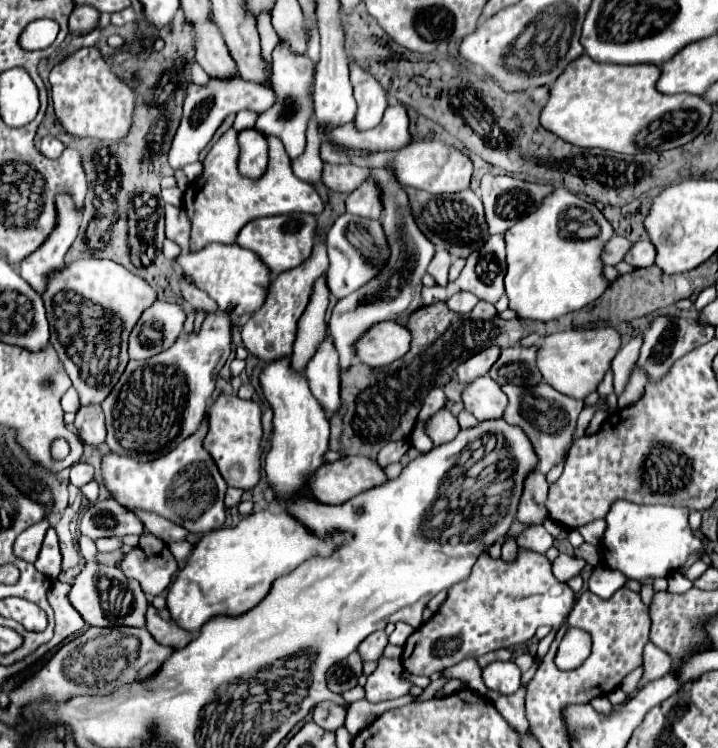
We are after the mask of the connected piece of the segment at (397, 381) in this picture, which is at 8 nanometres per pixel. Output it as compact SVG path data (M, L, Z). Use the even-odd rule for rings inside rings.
M446 302L422 306L408 316L406 328L412 334L412 344L400 360L384 368L352 362L348 370L340 372L340 408L330 418L332 434L328 450L340 452L342 456L360 454L376 460L378 452L388 442L410 438L420 412L418 402L432 386L444 386L454 376L456 368L472 354L490 346L514 346L532 332L542 334L542 322L522 318L502 320L488 302L478 302L468 314L452 312Z

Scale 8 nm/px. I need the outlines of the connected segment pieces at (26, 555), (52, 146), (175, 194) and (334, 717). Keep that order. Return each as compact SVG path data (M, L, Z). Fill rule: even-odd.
M44 518L40 522L36 522L34 526L30 526L28 530L24 530L14 542L16 554L20 558L24 558L26 562L34 562L38 558L38 552L40 552L40 546L42 546L42 540L44 540L44 534L48 528L50 528L50 524Z
M46 136L40 140L40 152L48 158L60 158L60 154L64 152L64 144L60 140L56 140L54 136Z
M164 188L162 198L164 198L164 202L168 202L172 206L182 206L182 190L180 188Z
M322 702L314 708L314 722L324 728L336 732L340 726L344 726L346 710L334 702Z

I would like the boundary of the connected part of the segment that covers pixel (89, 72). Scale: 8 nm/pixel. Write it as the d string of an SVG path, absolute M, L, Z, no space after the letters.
M80 48L70 58L56 64L50 72L54 114L62 128L74 138L98 138L116 140L120 130L120 140L128 136L134 118L136 92L124 86L124 78L116 76L110 60L106 60L96 48Z

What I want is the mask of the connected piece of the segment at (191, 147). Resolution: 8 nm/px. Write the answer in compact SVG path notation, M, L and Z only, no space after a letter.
M240 76L228 78L228 80L210 78L206 86L198 86L198 84L188 86L188 98L184 102L184 116L182 116L180 128L174 136L174 142L168 154L170 166L178 170L178 168L184 168L186 164L196 162L198 154L206 148L206 144L212 140L214 132L218 130L218 126L228 114L236 114L240 110L252 110L256 114L262 114L270 110L274 102L276 102L276 94L270 88L256 86L254 82L244 82Z

